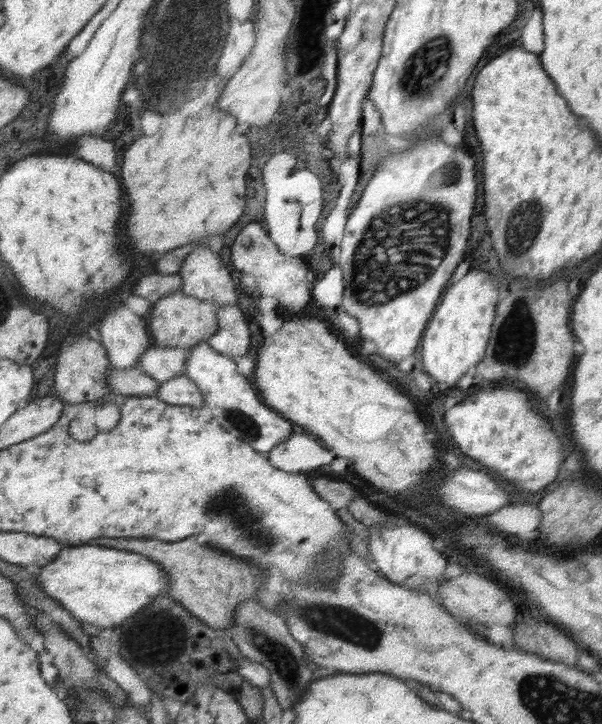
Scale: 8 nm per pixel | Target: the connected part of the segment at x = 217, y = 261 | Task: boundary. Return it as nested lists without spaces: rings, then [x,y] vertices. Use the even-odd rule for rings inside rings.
[[[200,242],[196,243],[196,248],[186,256],[178,275],[182,276],[182,292],[187,295],[211,301],[217,306],[238,305],[238,294],[232,275],[222,263],[221,254],[212,252],[207,243],[204,246],[200,246]]]

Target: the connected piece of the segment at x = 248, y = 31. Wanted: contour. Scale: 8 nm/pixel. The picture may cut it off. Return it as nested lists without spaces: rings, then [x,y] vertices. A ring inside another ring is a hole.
[[[230,16],[228,24],[226,44],[215,68],[216,75],[226,82],[240,69],[256,43],[252,18],[239,22]]]

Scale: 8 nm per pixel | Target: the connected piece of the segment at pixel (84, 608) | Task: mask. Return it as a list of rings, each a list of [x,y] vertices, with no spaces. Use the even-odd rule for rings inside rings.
[[[93,542],[78,547],[68,546],[62,552],[56,554],[54,562],[38,568],[36,583],[50,595],[60,601],[64,608],[78,620],[104,628],[118,628],[124,620],[128,620],[144,610],[146,606],[153,604],[158,596],[163,596],[168,588],[168,573],[160,563],[156,563],[143,554],[128,550],[118,550],[105,546],[98,546]]]

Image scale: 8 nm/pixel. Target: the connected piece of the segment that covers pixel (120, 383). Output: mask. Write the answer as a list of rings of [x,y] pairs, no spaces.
[[[137,366],[122,371],[112,368],[108,372],[108,380],[111,392],[123,397],[156,396],[156,390],[161,388],[160,383],[144,374]]]

